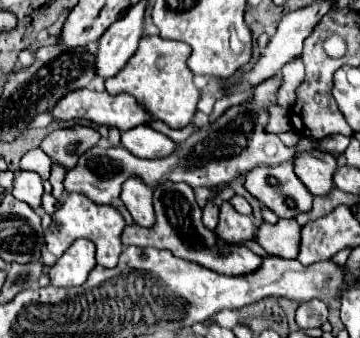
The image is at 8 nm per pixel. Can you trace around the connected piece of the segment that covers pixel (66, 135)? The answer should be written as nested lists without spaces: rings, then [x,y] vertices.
[[[71,126],[63,130],[51,132],[43,142],[41,150],[51,158],[53,164],[61,164],[65,170],[75,168],[75,162],[79,160],[79,154],[85,154],[91,150],[91,146],[97,146],[99,132],[89,126]]]

